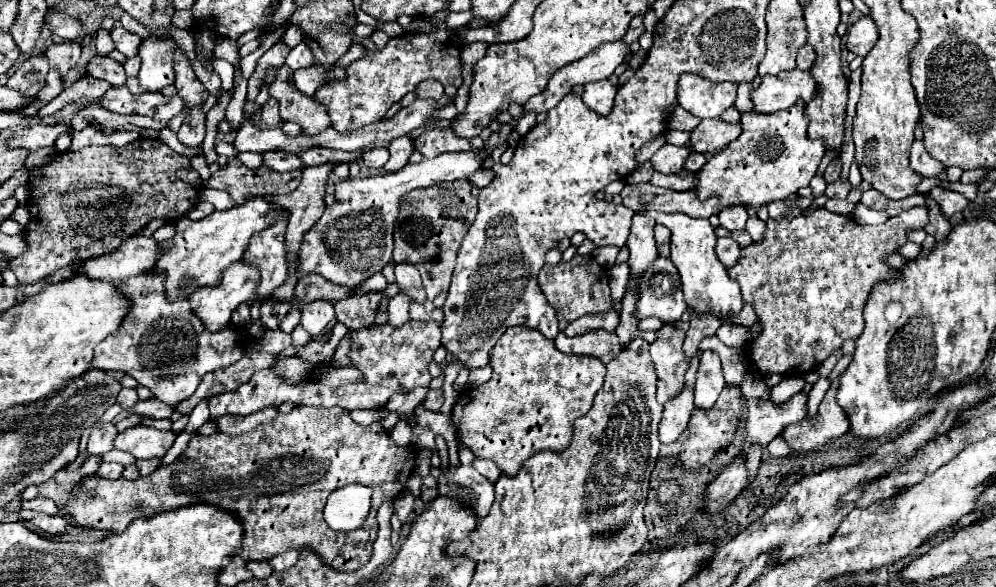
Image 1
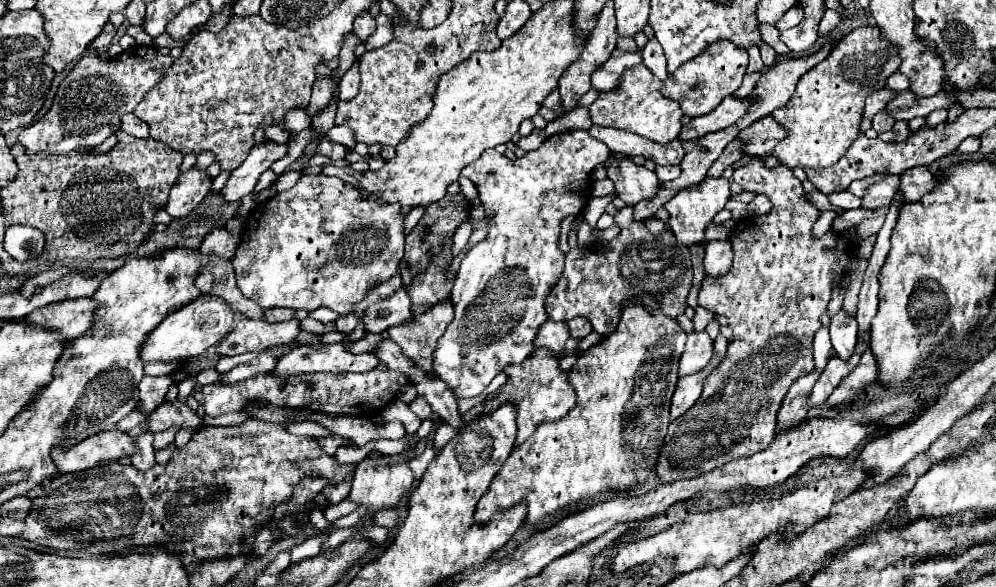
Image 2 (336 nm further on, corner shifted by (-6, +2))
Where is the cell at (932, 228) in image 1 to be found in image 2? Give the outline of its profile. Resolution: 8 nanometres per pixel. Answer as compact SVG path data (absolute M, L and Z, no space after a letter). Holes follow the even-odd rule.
M916 166L916 168L906 170L900 176L900 180L902 180L900 192L904 194L904 200L908 200L908 202L918 202L924 194L932 192L934 186L938 184L936 178L924 166Z

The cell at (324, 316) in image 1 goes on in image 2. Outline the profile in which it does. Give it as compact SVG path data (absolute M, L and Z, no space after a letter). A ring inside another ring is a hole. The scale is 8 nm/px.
M240 320L234 330L216 346L216 354L220 356L236 356L246 352L262 352L270 346L290 344L300 332L298 320L286 320L279 323L264 320Z

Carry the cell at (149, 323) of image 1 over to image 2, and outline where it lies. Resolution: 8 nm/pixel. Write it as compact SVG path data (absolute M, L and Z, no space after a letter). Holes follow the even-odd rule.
M92 298L64 300L30 312L24 318L24 322L42 326L52 332L60 332L64 340L72 340L92 328L96 318L96 308L98 306Z

